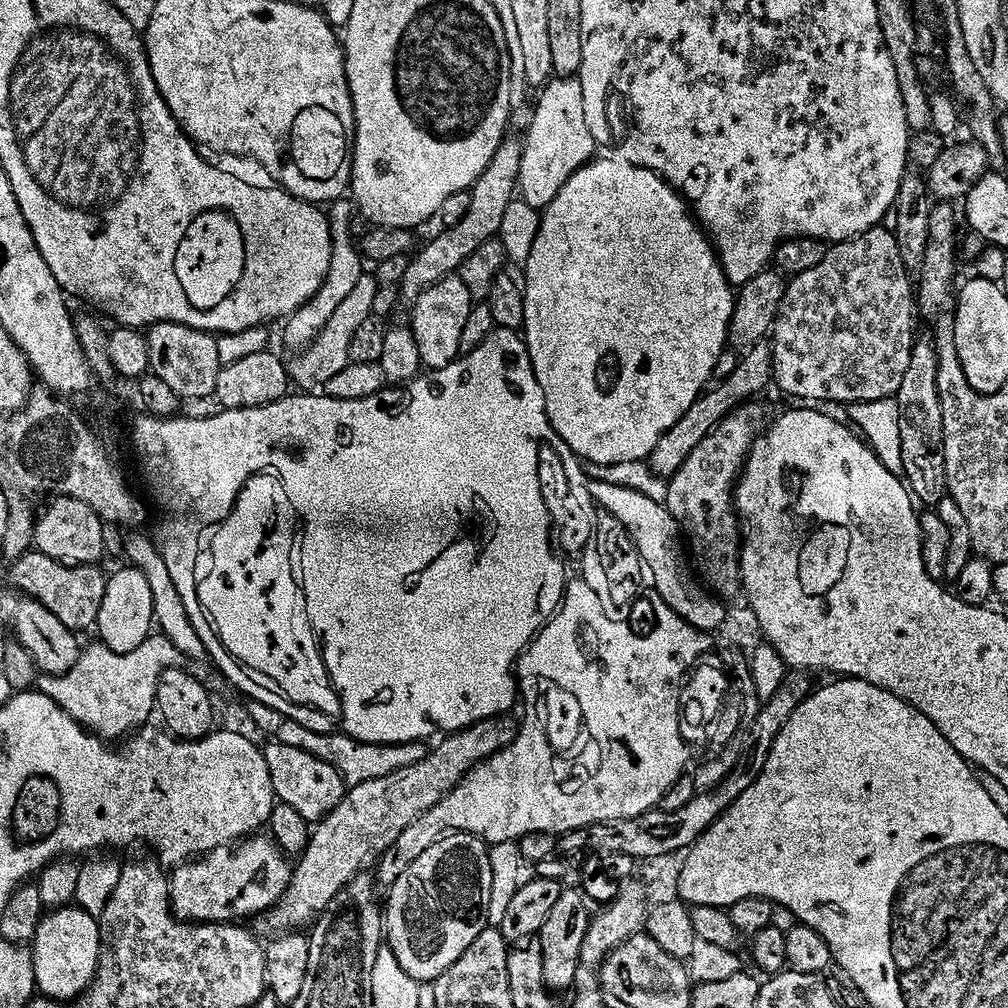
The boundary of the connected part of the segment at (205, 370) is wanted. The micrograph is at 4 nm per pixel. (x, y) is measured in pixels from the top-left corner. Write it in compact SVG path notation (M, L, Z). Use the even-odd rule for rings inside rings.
M154 324L147 329L146 335L148 337L148 367L151 375L162 378L166 386L170 386L170 390L174 390L174 394L180 396L181 401L204 400L207 396L209 399L215 393L222 365L218 354L219 342L213 333L199 332L181 324Z

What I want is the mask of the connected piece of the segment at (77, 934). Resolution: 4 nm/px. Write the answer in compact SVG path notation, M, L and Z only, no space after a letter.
M79 906L49 911L30 945L34 978L41 997L61 1002L79 1000L92 983L100 965L100 921Z

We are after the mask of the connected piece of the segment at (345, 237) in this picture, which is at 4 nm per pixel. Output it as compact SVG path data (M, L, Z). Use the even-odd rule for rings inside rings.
M348 196L332 201L328 208L328 217L331 226L332 254L327 278L311 302L304 304L295 315L289 317L284 326L286 327L284 338L290 347L298 348L296 350L305 350L314 343L340 304L354 292L354 288L366 273L363 255L356 240L354 242L352 238L352 220L356 218L355 201Z

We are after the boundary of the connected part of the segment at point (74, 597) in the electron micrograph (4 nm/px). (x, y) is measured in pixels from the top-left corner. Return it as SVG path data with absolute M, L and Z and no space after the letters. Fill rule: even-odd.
M33 550L15 561L11 568L11 587L41 603L68 628L91 629L95 625L98 614L102 610L102 598L106 598L106 586L108 585L108 576L100 573L99 567L71 568L54 562L54 558L46 558L46 554Z

